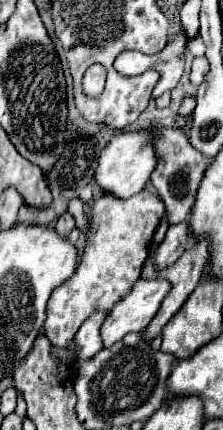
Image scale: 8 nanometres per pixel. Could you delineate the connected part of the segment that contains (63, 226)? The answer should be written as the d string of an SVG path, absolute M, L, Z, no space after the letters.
M68 212L62 214L62 218L58 218L58 220L56 220L56 226L54 226L54 230L56 230L62 238L66 238L72 228L74 228L74 218L72 218L72 214L68 214Z

